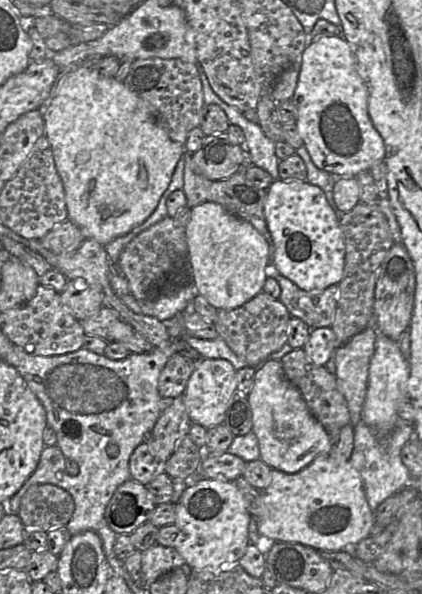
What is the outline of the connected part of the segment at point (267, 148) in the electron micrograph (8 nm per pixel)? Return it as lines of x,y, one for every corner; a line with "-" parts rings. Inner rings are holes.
197,63
196,67
202,83
205,105
217,104
220,106
226,113
229,122
240,126
244,131
243,146
249,152
252,164
269,172
273,180
279,179
280,159
275,153
275,142
265,135
259,124
248,120
237,108
222,101
212,90
202,66

